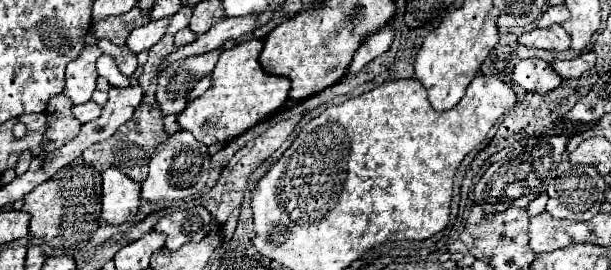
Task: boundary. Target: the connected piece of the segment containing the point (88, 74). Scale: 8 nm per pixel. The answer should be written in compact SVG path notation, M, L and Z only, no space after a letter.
M96 45L84 47L82 53L68 63L66 67L66 87L64 95L72 99L72 103L86 103L92 97L96 87L96 59L100 51Z

